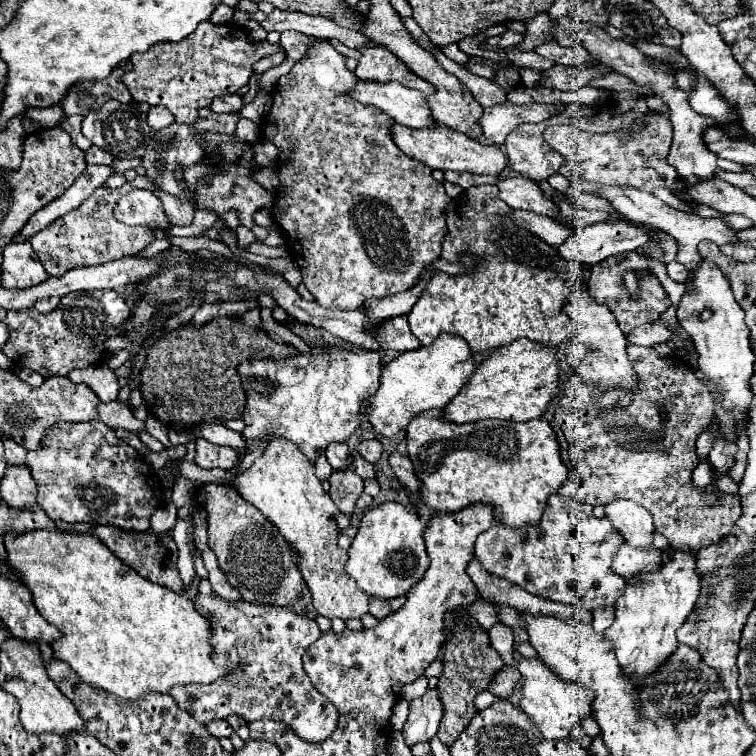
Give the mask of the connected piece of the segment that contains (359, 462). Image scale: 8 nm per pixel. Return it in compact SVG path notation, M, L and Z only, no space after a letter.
M361 455L355 457L355 473L361 479L375 479L375 467L369 461L365 461Z

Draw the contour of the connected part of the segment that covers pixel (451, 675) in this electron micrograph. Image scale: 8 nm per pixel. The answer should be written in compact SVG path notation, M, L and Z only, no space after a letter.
M457 625L453 631L453 639L445 645L445 653L443 653L443 673L439 677L439 691L441 691L441 701L443 701L443 719L439 725L439 733L437 737L441 739L441 743L445 743L447 747L451 747L457 737L461 735L461 731L469 725L469 721L473 719L473 715L477 713L473 699L479 691L489 687L489 681L493 679L493 675L503 667L503 659L501 655L491 647L487 631L483 629L471 629L465 625Z

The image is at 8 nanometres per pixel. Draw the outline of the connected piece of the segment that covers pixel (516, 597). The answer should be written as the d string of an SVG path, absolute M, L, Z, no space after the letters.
M475 559L469 563L467 573L469 573L471 581L475 583L475 587L479 589L479 593L491 603L509 605L509 607L515 607L517 611L527 611L527 613L535 613L535 615L545 613L545 615L555 615L555 617L563 617L563 619L577 619L575 607L535 597L535 595L527 593L525 589L511 585L507 579L489 575Z

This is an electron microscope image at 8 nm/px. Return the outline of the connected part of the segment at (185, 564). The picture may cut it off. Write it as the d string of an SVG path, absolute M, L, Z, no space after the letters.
M177 519L173 527L173 539L177 543L177 568L184 581L181 595L171 593L169 589L155 585L143 579L137 571L121 563L105 545L97 543L93 535L83 533L61 533L55 531L35 531L33 535L3 535L7 547L8 562L21 573L23 583L33 593L33 603L37 611L55 625L63 635L63 639L55 641L53 655L59 661L71 665L73 671L85 683L93 687L105 689L121 699L135 701L145 697L147 693L169 693L175 685L189 683L213 683L221 675L231 673L231 667L219 667L213 663L213 645L211 645L211 627L209 621L195 611L188 598L188 587L196 574L194 567L194 550L189 545L189 533L193 533L191 519Z

